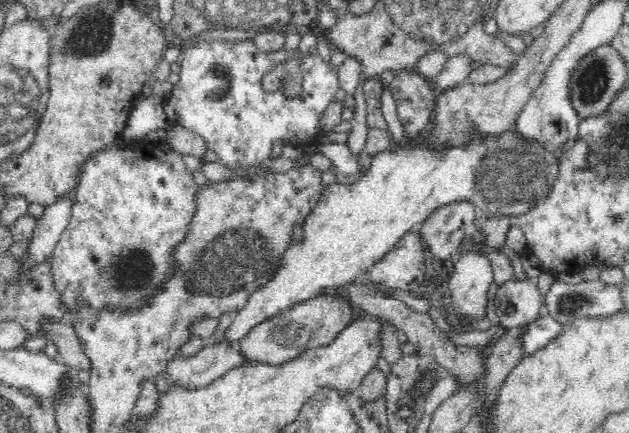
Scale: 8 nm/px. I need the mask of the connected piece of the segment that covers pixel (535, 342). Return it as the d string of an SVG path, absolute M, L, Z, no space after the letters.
M544 312L536 320L528 323L526 327L528 327L528 330L526 330L522 341L524 341L525 356L530 356L530 354L534 354L539 348L546 346L551 340L560 336L564 322L558 321L552 315Z

